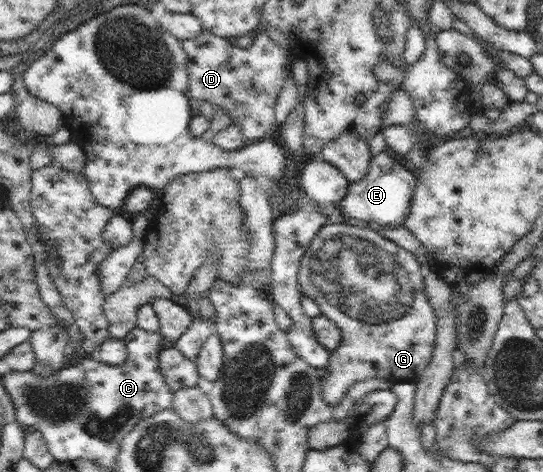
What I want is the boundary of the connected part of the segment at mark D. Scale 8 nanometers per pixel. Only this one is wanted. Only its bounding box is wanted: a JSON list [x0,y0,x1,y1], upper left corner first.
[182,29,292,145]

